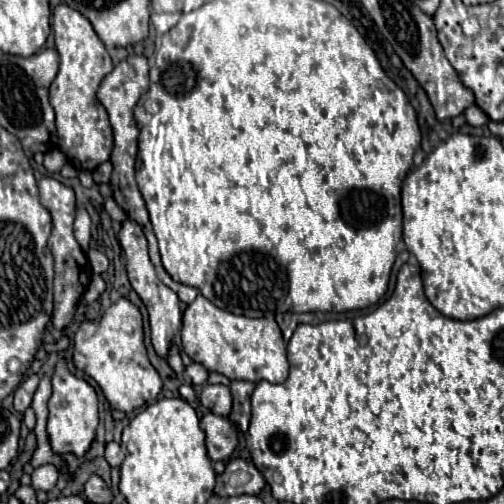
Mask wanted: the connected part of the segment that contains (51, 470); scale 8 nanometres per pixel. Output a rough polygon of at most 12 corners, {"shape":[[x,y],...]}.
{"shape":[[43,464],[31,474],[36,491],[50,491],[56,483],[58,470],[53,464]]}

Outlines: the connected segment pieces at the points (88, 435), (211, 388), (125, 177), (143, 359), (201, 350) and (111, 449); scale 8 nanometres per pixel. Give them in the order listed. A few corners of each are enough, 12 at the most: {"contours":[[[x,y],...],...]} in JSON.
{"contours":[[[61,358],[47,434],[83,458],[97,432],[97,394]],[[205,384],[199,400],[217,416],[229,416],[231,392]],[[131,54],[101,82],[115,146],[115,202],[149,226],[135,184],[139,130],[133,106],[149,88],[149,62]],[[127,298],[85,320],[73,364],[133,412],[163,386]],[[197,298],[183,312],[183,350],[229,380],[289,374],[273,318],[235,316]],[[117,442],[105,446],[105,460],[119,468],[123,450]]]}

